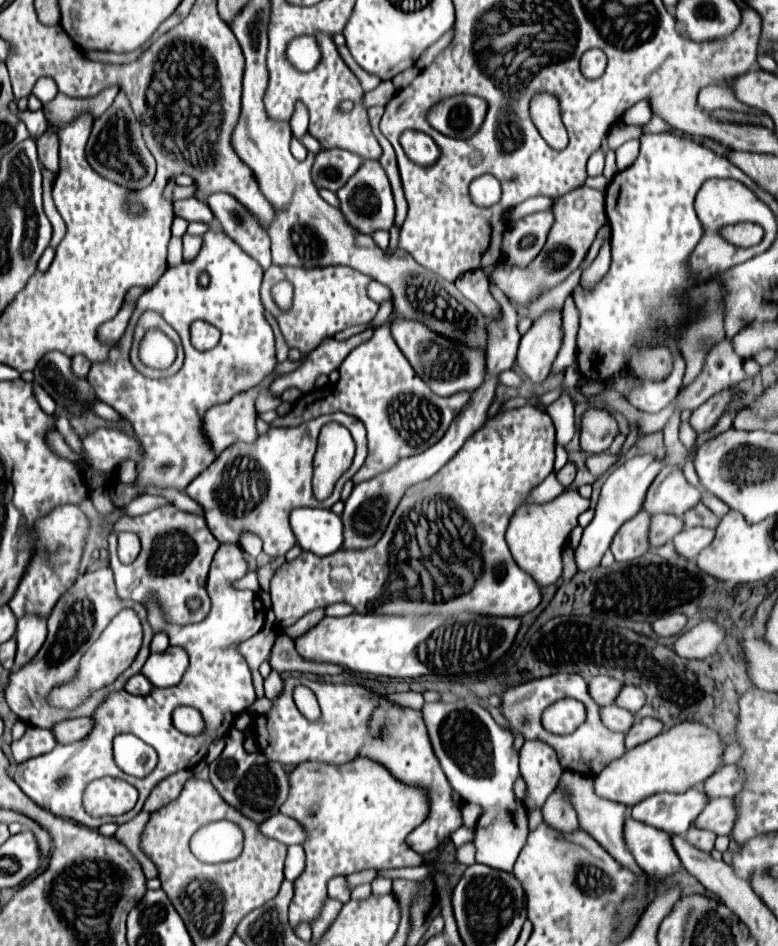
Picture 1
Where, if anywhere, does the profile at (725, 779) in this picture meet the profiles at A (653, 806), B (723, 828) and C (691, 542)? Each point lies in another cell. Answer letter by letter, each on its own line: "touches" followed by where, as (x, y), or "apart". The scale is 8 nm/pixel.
A: touches (704, 793)
B: touches (719, 797)
C: apart

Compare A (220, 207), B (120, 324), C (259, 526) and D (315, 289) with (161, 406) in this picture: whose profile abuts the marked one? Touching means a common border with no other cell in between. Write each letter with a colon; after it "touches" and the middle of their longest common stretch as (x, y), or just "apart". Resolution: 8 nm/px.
A: touches (241, 248)
B: touches (126, 326)
C: touches (199, 473)
D: touches (260, 294)

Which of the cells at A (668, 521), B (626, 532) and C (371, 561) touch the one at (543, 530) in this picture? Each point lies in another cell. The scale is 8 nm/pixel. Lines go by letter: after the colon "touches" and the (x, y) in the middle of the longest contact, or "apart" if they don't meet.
A: apart
B: apart
C: touches (512, 554)

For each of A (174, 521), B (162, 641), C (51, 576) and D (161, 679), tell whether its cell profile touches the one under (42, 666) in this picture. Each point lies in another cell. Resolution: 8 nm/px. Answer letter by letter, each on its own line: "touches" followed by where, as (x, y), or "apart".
A: touches (116, 590)
B: touches (150, 642)
C: touches (60, 596)
D: touches (144, 663)

